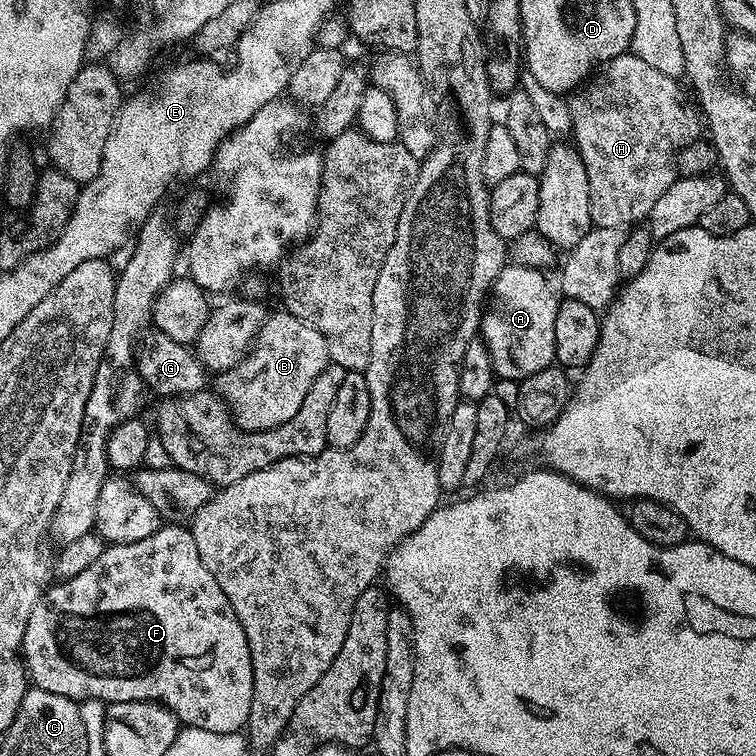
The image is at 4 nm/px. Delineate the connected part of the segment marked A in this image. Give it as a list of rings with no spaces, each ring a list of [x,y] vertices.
[[[513,263],[511,266],[506,266],[498,274],[498,278],[492,284],[490,289],[490,295],[486,300],[486,307],[482,312],[482,319],[480,321],[480,331],[479,335],[484,341],[484,345],[488,348],[488,356],[492,360],[492,370],[493,373],[499,379],[502,380],[525,380],[530,374],[538,374],[538,370],[546,370],[547,368],[553,367],[554,361],[556,359],[556,351],[554,350],[554,314],[556,313],[556,305],[558,303],[557,293],[554,291],[552,293],[552,288],[548,285],[548,280],[543,271],[539,268],[527,268],[518,263]]]

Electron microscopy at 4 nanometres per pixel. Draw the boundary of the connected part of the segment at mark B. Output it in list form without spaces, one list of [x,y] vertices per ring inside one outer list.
[[[287,310],[279,311],[273,316],[271,313],[265,319],[256,341],[248,350],[248,355],[242,357],[230,370],[215,377],[216,395],[228,405],[236,427],[244,429],[245,432],[267,432],[270,428],[282,426],[282,422],[290,422],[290,418],[298,414],[298,406],[302,406],[302,398],[306,398],[310,386],[314,386],[314,378],[318,378],[318,374],[322,374],[322,370],[330,363],[328,347],[322,334],[318,334],[314,326],[291,316]]]

